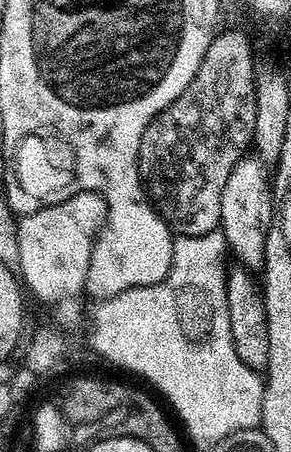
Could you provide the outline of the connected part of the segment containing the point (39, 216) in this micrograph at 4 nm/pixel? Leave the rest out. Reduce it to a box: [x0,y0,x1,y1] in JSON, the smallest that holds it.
[16,193,107,325]

